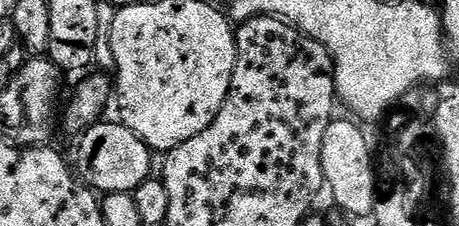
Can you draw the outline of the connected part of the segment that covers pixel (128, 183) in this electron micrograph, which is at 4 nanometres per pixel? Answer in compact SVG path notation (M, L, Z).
M101 120L90 126L84 133L79 134L77 141L80 142L76 145L74 169L80 180L97 194L133 194L147 177L153 176L154 153L143 139L134 135L134 131L130 131L122 123L113 121Z

